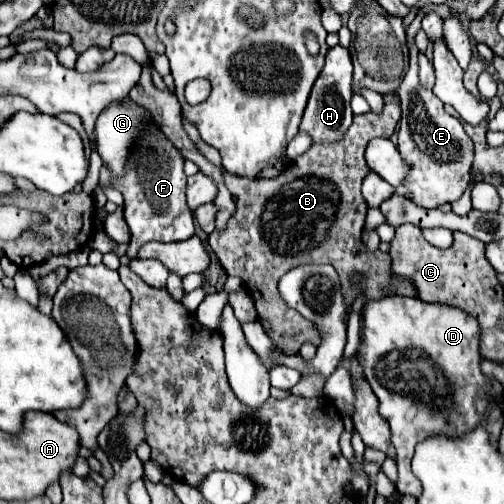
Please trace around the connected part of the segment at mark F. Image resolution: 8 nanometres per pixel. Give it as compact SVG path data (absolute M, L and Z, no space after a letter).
M152 130L132 150L126 176L114 182L116 190L124 196L124 220L130 226L132 240L128 244L128 258L136 258L138 250L146 242L182 242L194 236L194 218L186 204L186 174L184 158L168 142L168 138Z

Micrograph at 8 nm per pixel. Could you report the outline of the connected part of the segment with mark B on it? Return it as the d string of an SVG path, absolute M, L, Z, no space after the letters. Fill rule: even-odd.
M384 94L382 112L366 112L354 116L352 126L338 144L314 144L296 160L292 160L276 178L252 180L238 178L224 170L220 164L220 154L200 140L194 124L182 120L182 126L194 146L208 158L214 166L224 172L224 184L232 196L236 196L236 212L228 222L224 232L214 230L208 244L215 253L228 276L238 276L254 294L254 304L260 322L266 326L268 338L280 348L280 352L294 356L304 342L318 344L318 332L302 318L294 308L290 308L280 292L278 278L300 266L300 264L332 264L340 276L342 292L348 306L358 292L366 292L370 298L382 298L380 286L394 280L391 271L391 258L379 249L369 252L364 248L360 234L364 226L364 216L368 204L360 192L362 180L370 174L364 160L364 150L372 138L392 136L396 124L400 122L400 106L396 94ZM354 276L364 280L354 282Z

